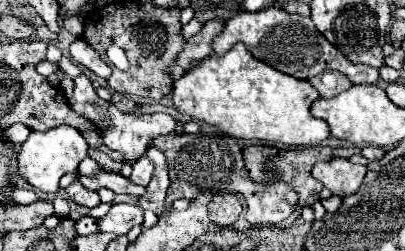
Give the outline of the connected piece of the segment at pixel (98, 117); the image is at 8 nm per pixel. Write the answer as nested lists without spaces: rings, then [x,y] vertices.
[[[79,74],[75,78],[75,104],[73,110],[85,118],[89,118],[91,122],[95,122],[101,132],[103,132],[103,142],[105,146],[109,146],[111,150],[117,150],[123,154],[125,160],[135,162],[137,158],[141,158],[147,148],[151,146],[151,142],[157,136],[167,136],[169,132],[175,130],[175,118],[169,114],[145,114],[145,116],[133,116],[133,114],[123,114],[121,110],[117,110],[115,104],[101,100],[95,92],[95,88],[91,86],[91,80],[87,74]]]

